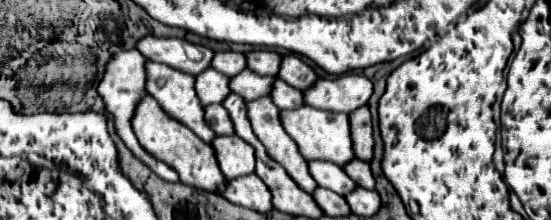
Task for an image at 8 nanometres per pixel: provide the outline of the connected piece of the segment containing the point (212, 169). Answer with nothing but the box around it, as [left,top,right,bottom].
[132,96,226,192]

